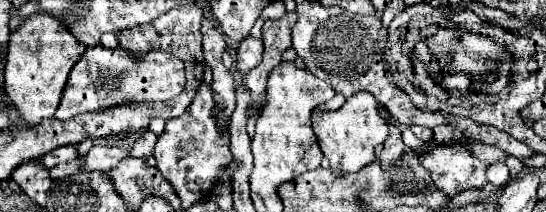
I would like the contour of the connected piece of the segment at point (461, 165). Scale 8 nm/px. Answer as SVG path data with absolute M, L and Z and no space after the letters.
M460 142L436 146L424 156L422 166L430 172L434 186L450 196L466 190L484 190L488 184L488 164L474 160L472 152Z

